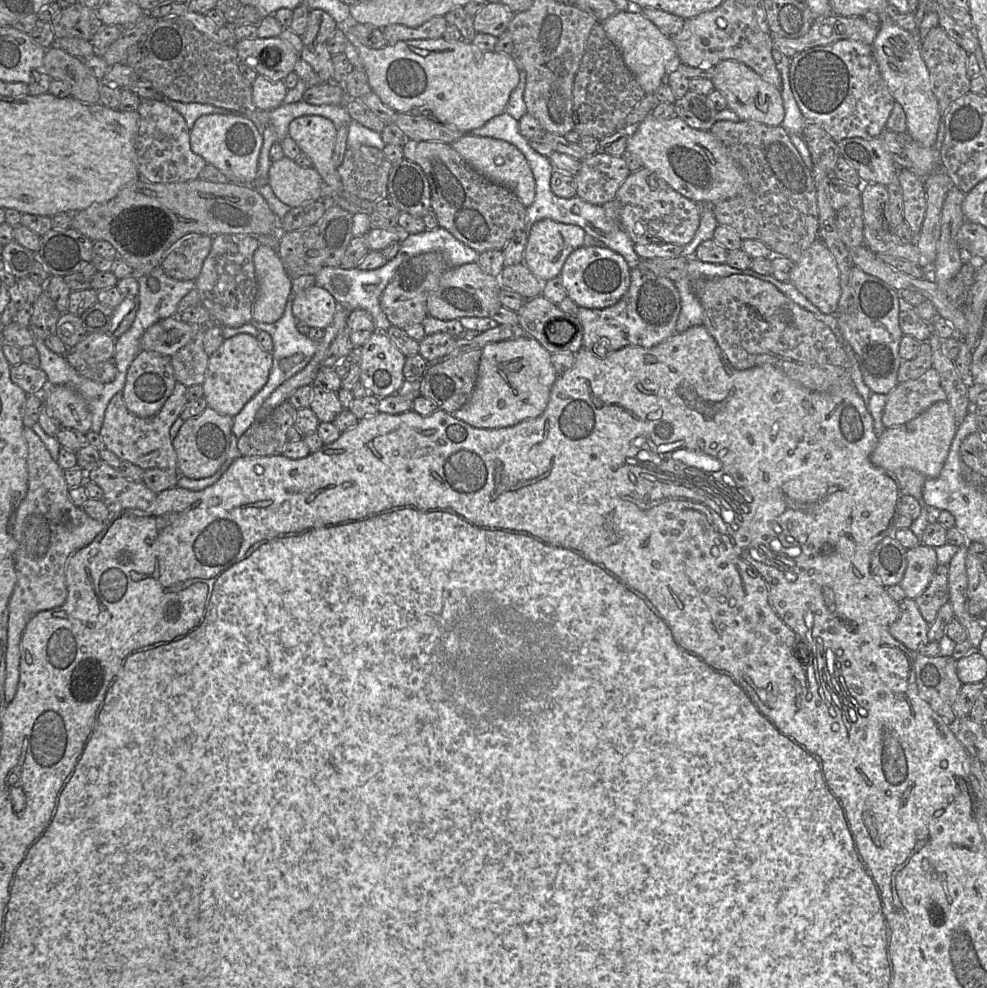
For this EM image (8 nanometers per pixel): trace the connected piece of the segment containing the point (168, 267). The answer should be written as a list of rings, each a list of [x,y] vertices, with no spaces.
[[[199,235],[187,240],[180,238],[171,247],[163,259],[160,268],[173,279],[195,280],[212,247],[213,237]]]

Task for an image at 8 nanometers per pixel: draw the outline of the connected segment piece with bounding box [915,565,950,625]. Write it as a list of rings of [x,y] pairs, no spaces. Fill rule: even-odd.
[[[938,565],[928,588],[915,599],[925,619],[931,625],[940,608],[949,602],[949,565]]]

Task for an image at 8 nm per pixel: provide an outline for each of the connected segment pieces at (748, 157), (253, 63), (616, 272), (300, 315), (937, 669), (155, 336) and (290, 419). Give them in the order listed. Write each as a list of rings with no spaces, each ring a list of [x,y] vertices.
[[[716,121],[710,132],[726,147],[746,179],[746,186],[737,196],[714,205],[713,214],[720,226],[734,230],[742,240],[763,242],[773,255],[787,257],[791,252],[808,249],[818,239],[818,204],[810,169],[794,147],[789,134],[779,126],[766,126],[752,121]]]
[[[280,37],[239,40],[235,45],[235,49],[239,60],[245,61],[258,74],[272,81],[284,81],[288,74],[294,71],[294,65],[299,58],[299,54],[294,48]]]
[[[583,245],[569,255],[559,276],[567,296],[578,307],[604,309],[617,303],[626,294],[630,268],[620,254],[609,248]]]
[[[313,285],[294,296],[292,312],[296,321],[326,329],[334,320],[338,303],[324,288]]]
[[[916,654],[916,684],[921,697],[949,726],[955,725],[954,701],[963,685],[952,656],[927,657]]]
[[[177,316],[162,319],[145,331],[140,348],[171,357],[197,334],[200,327],[183,322]]]
[[[284,401],[267,416],[255,418],[250,427],[238,438],[237,447],[243,456],[274,456],[282,454],[287,432],[294,426],[297,409]]]

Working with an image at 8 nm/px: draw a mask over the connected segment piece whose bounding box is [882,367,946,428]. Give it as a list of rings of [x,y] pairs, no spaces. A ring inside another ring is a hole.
[[[933,367],[916,379],[898,383],[887,396],[882,415],[885,428],[903,425],[933,404],[946,400],[939,374]]]

